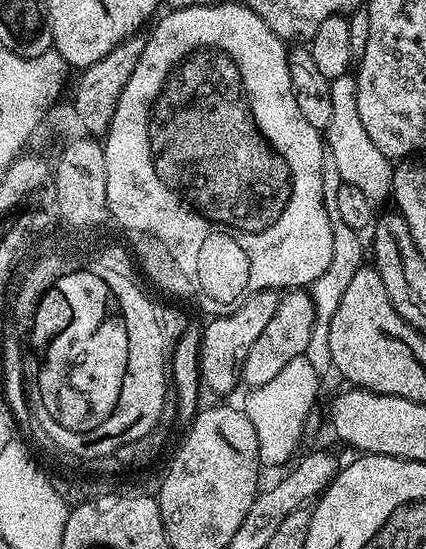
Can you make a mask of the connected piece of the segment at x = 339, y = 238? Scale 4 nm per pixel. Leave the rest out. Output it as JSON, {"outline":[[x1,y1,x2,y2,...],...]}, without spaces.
{"outline":[[326,159,325,164,321,167,321,177,323,178,325,209,329,215,331,230,333,231,331,266,327,266,327,270,323,270,323,274,319,274,319,278,315,278,315,282,310,284,307,289,311,302,315,306,315,326,311,330,311,342,307,342,304,356,307,358,307,362,311,362,311,366,315,366,315,370,319,374,325,374,325,372,332,373,334,371,333,359,331,358,331,322,339,311,339,301,343,299,343,293,347,290,348,284,351,283,351,277,354,276,355,270,359,270,366,263,367,248,366,245,365,248,361,245,362,233,347,226,338,213,336,195,342,181,333,159]]}

